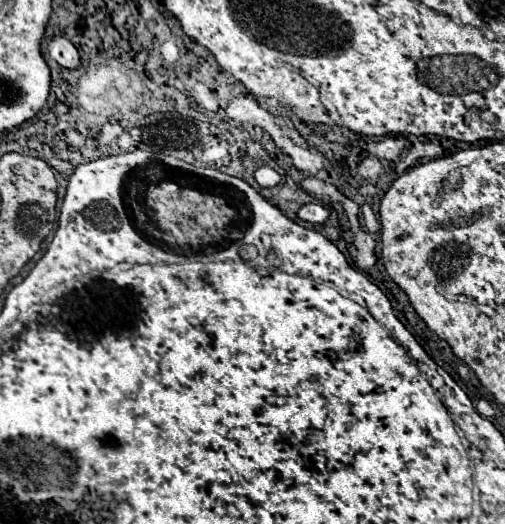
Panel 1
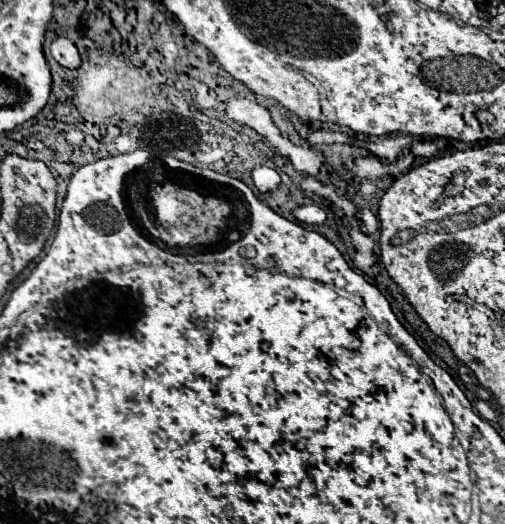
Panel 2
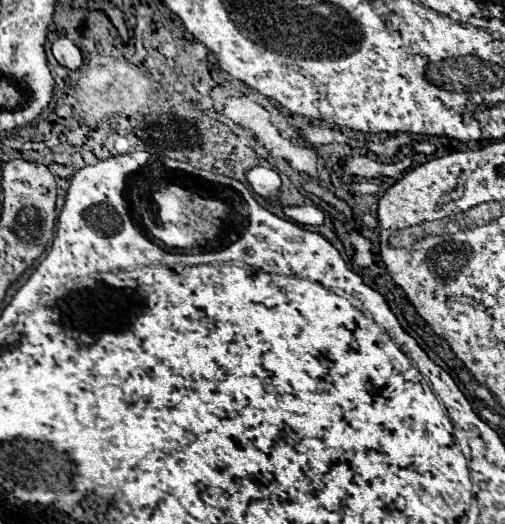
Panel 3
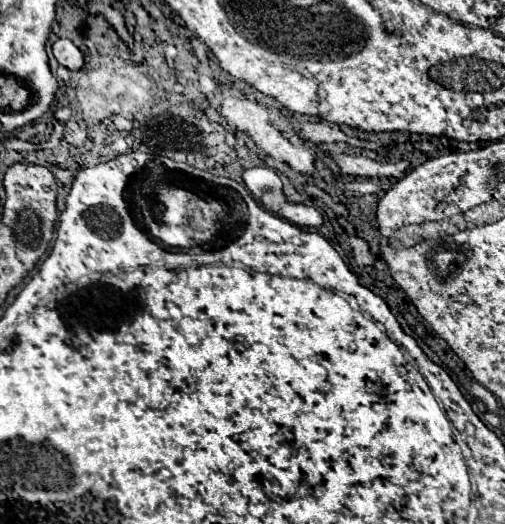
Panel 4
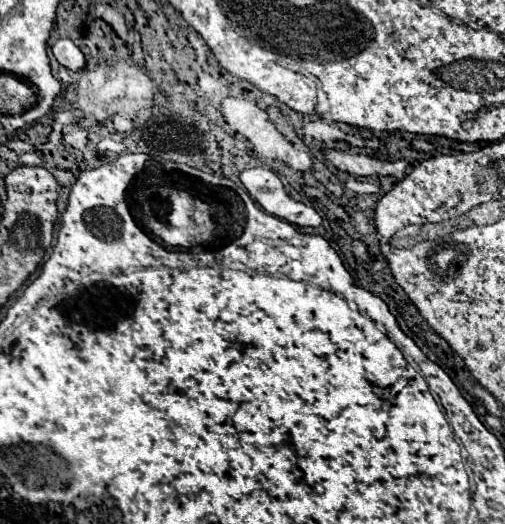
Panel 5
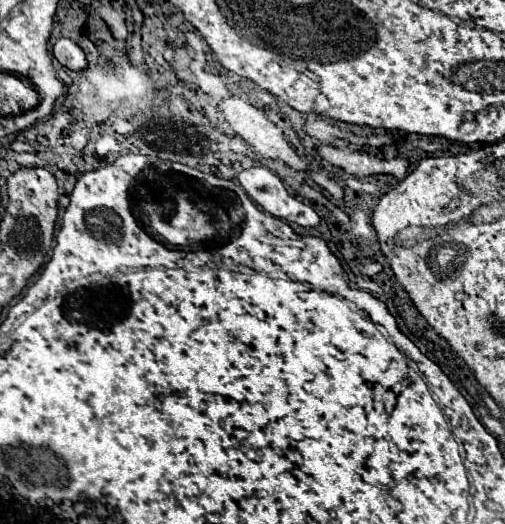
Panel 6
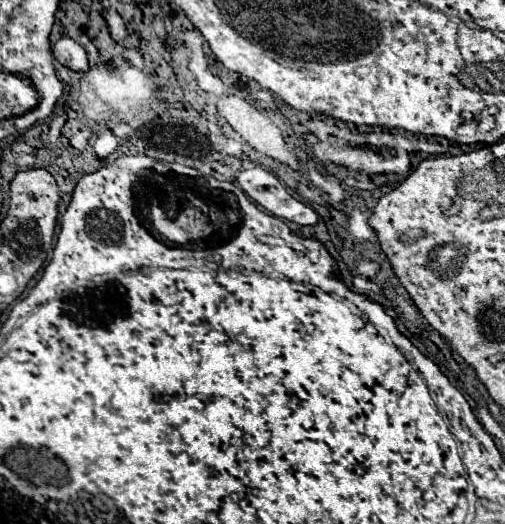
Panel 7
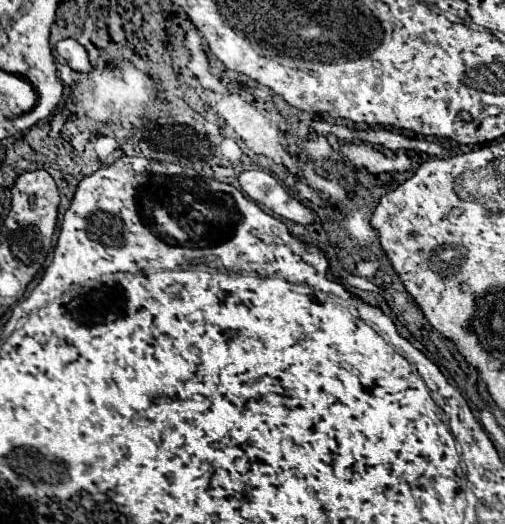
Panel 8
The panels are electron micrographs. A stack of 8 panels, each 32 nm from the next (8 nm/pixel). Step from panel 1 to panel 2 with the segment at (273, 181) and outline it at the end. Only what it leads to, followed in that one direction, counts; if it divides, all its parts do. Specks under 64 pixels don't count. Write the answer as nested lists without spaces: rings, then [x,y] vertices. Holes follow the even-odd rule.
[[[258,166],[252,170],[252,180],[256,184],[256,188],[260,192],[268,192],[268,190],[274,190],[278,184],[280,184],[280,176],[274,168],[270,166]]]

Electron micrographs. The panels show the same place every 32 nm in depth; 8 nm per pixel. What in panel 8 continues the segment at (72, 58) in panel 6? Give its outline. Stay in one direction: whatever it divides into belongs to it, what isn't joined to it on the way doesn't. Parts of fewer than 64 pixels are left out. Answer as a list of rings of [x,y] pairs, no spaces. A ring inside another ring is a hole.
[[[66,38],[56,44],[56,60],[60,64],[70,66],[76,72],[90,72],[90,62],[84,46],[80,46],[76,40]]]

